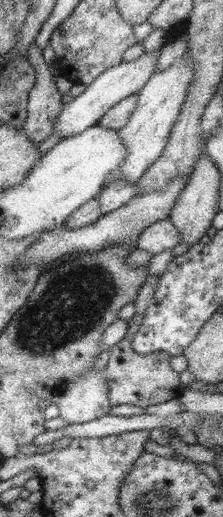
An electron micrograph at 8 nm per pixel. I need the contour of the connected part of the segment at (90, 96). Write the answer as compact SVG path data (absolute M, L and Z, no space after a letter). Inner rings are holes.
M172 32L167 33L167 40L151 52L143 52L137 60L121 61L111 68L105 69L101 74L98 74L88 85L84 86L80 95L73 97L69 103L65 103L61 107L61 113L57 114L57 119L53 122L53 131L51 136L59 136L60 139L73 136L83 132L85 128L93 126L98 120L113 106L117 104L122 98L130 94L139 92L139 89L149 80L149 77L155 72L155 65L157 65L157 57L163 45L171 42L173 36Z

